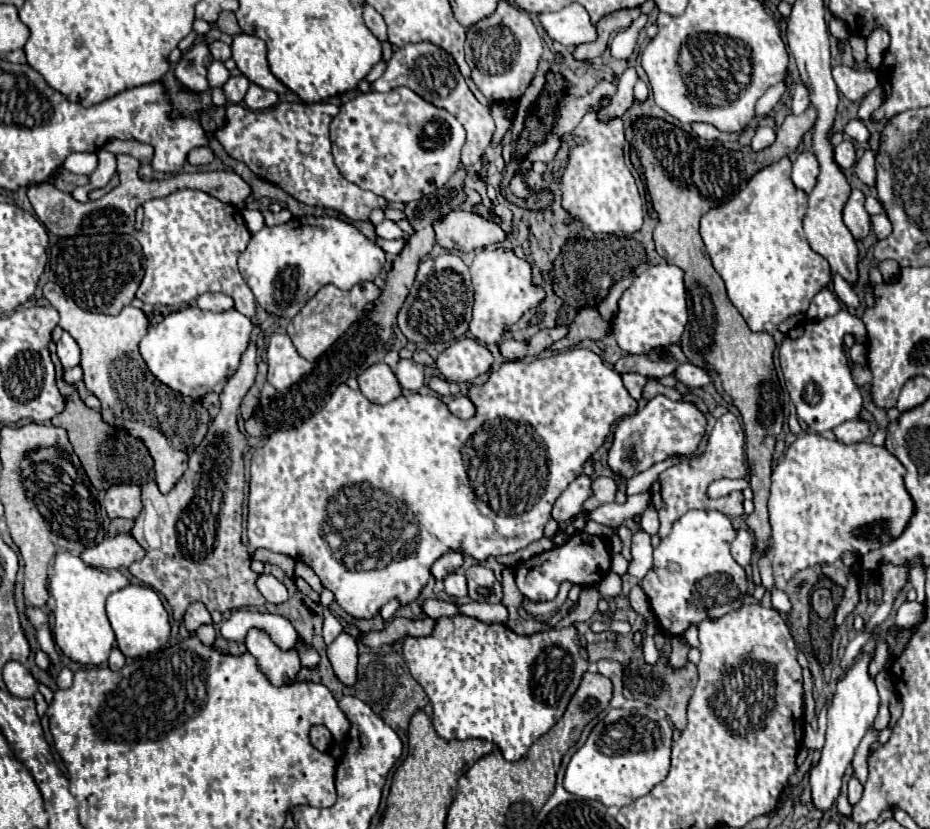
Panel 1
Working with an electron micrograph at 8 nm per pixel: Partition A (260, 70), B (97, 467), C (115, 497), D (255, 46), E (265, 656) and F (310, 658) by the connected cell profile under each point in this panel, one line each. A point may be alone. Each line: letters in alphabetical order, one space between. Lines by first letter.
A D
B
C
E
F

